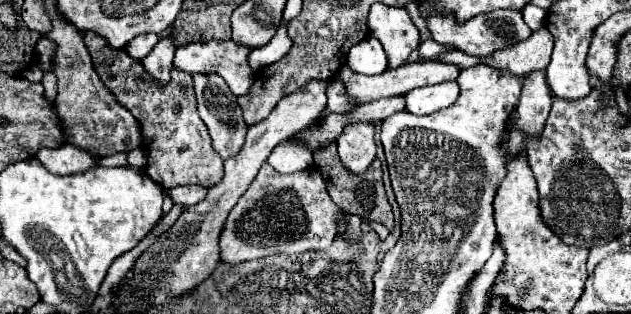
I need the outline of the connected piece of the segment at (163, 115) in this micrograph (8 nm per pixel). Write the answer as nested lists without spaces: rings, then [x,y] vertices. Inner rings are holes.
[[[88,31],[84,33],[84,43],[104,85],[140,123],[142,149],[146,149],[148,155],[144,173],[166,189],[184,185],[214,187],[224,177],[224,163],[212,149],[208,129],[198,117],[192,75],[174,67],[170,83],[158,85],[138,59],[132,59],[124,49],[110,49],[100,35]]]

